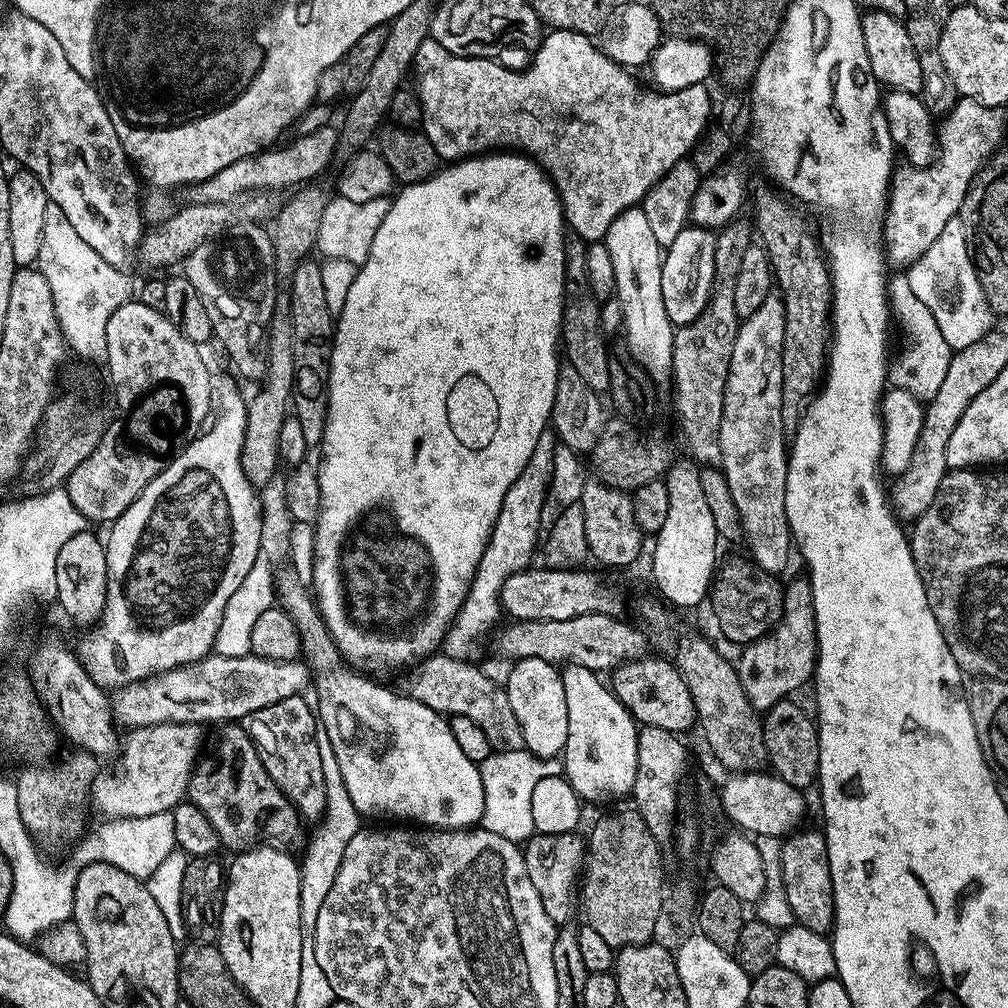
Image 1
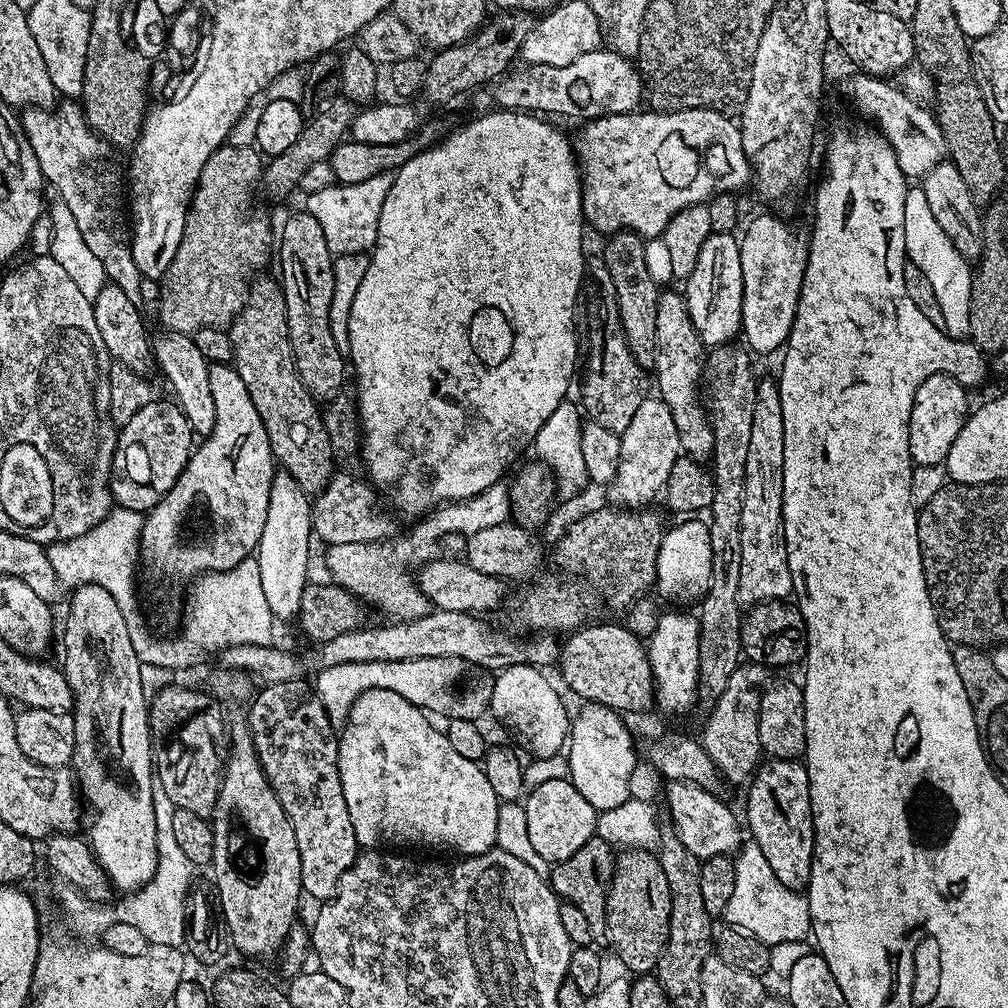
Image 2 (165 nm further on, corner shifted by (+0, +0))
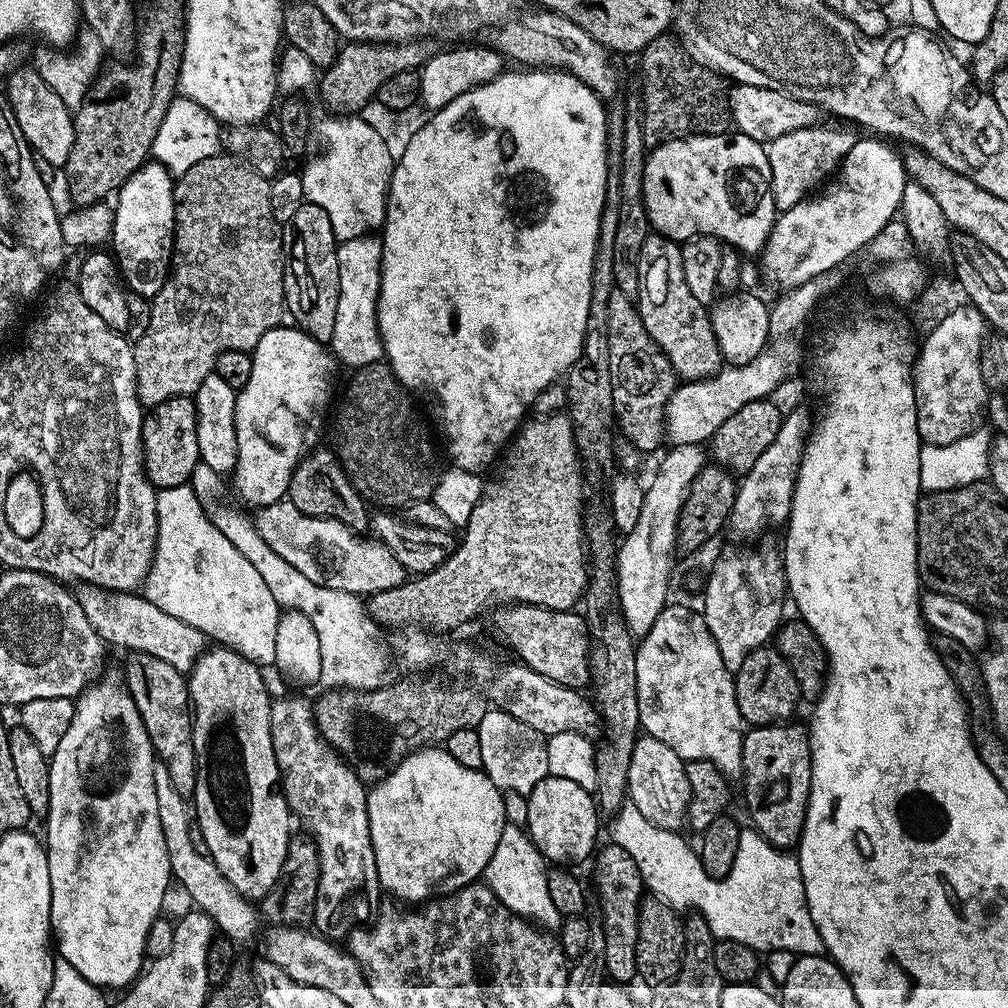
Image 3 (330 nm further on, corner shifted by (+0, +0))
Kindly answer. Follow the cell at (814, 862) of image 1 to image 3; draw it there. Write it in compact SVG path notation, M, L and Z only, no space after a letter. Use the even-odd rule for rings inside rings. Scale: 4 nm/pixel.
M781 722L752 726L744 733L744 758L742 777L744 776L744 804L748 807L751 827L759 832L766 842L775 848L792 850L800 843L804 829L804 819L808 809L808 795L812 793L812 751L808 741L808 728L805 725Z

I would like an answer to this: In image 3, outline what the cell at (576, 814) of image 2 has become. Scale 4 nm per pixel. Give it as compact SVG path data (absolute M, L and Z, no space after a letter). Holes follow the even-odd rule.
M548 775L545 780L538 782L538 786L534 786L527 799L529 820L526 831L536 849L544 855L545 861L556 866L576 866L572 864L591 854L601 819L593 793L567 778Z

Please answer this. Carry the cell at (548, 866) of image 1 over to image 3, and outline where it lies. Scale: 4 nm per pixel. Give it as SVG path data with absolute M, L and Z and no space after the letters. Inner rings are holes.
M608 842L608 845L604 848L604 853L600 856L600 920L602 925L602 931L604 933L604 971L609 977L617 984L623 984L625 986L631 985L631 980L634 981L638 976L638 965L636 962L636 939L638 938L638 918L640 917L640 906L645 899L646 889L644 886L644 880L640 877L640 871L638 866L634 866L634 858L630 858L630 854L626 854L626 850L622 850L622 846L618 846L615 842Z

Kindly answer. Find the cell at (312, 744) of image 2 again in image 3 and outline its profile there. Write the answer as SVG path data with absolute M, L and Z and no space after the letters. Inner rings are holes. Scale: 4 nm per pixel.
M300 696L273 699L270 726L274 754L280 767L284 799L288 801L291 815L295 819L297 816L304 823L303 831L314 841L316 856L320 860L318 894L314 906L316 915L314 928L319 935L333 942L340 942L357 928L367 925L377 909L381 907L379 904L382 889L378 878L378 866L374 862L374 846L370 842L366 785L364 781L357 778L355 770L349 766L348 761L343 759L332 745L324 741L311 699L303 700Z

